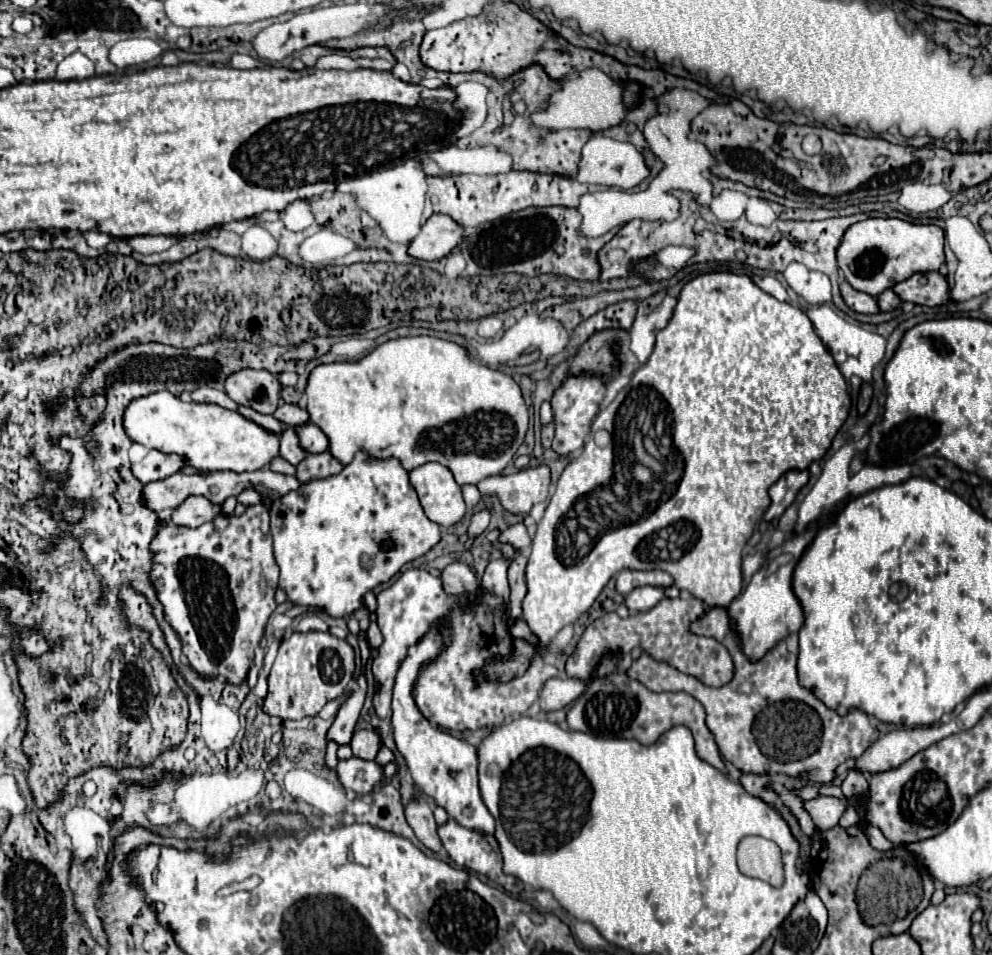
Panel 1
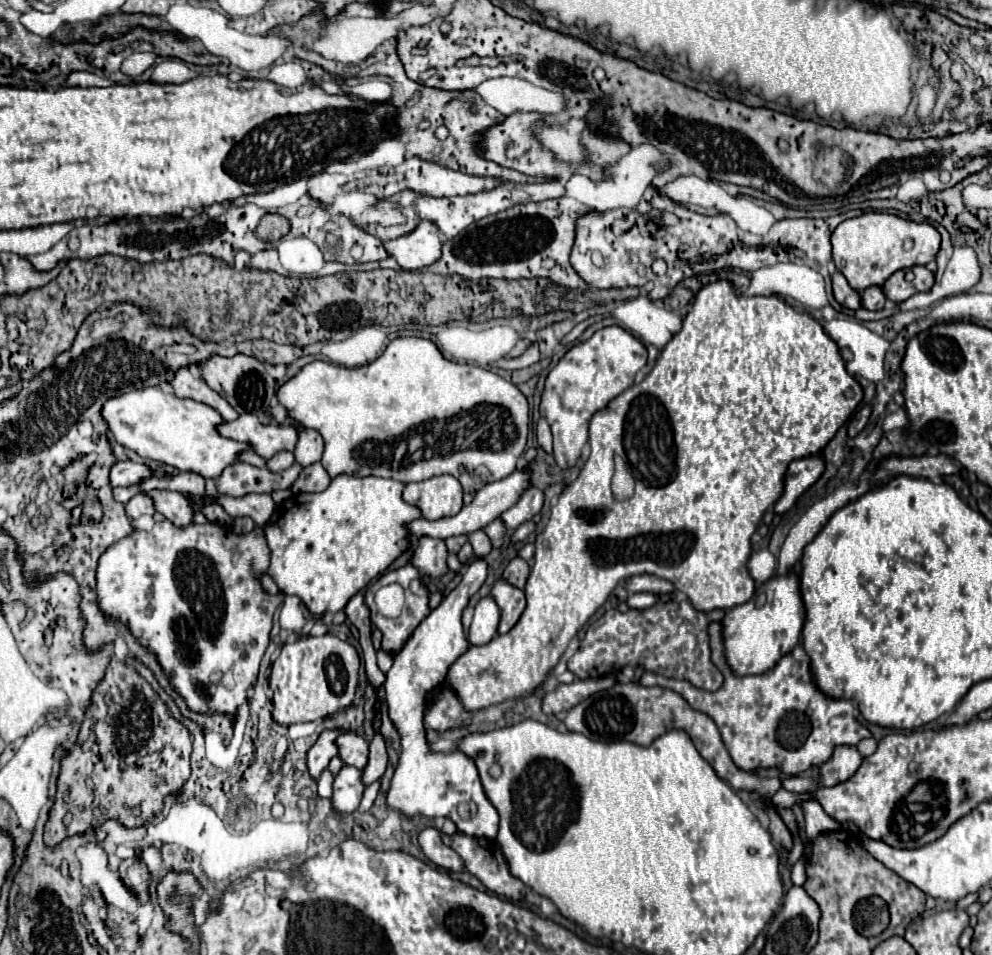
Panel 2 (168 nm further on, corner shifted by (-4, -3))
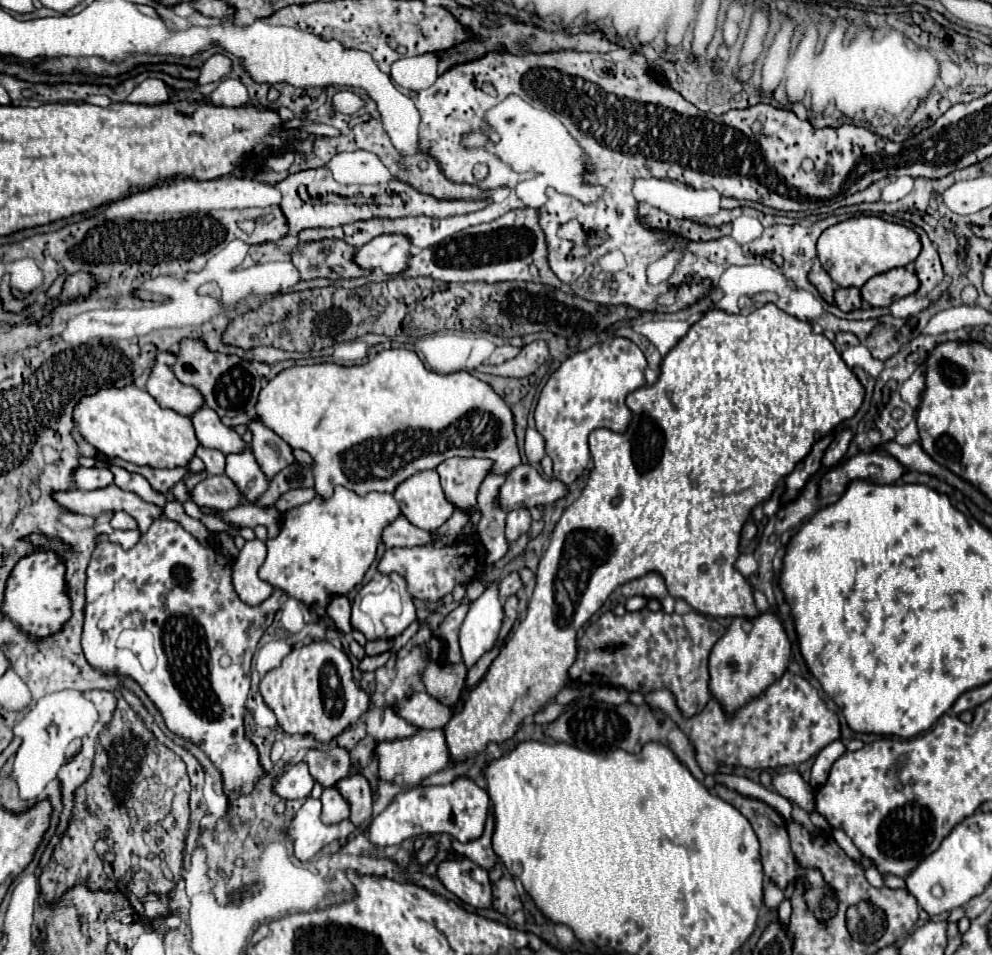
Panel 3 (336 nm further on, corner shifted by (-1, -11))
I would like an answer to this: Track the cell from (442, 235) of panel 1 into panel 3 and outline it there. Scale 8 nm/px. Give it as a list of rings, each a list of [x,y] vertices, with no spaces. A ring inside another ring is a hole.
[[[379,235],[355,253],[355,263],[365,269],[381,269],[387,275],[397,275],[409,269],[411,239],[407,235]]]

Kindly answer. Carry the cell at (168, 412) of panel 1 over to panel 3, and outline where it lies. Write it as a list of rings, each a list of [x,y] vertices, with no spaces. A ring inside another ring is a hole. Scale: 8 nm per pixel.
[[[123,387],[103,389],[75,407],[75,425],[81,435],[107,457],[119,457],[135,465],[149,465],[159,469],[187,467],[195,457],[197,441],[193,419],[173,409],[163,409],[145,389]]]

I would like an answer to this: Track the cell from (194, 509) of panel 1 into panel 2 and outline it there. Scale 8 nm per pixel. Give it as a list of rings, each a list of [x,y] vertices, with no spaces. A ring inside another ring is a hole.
[[[152,489],[146,495],[150,495],[150,499],[154,501],[154,509],[162,513],[168,521],[176,523],[178,527],[186,527],[192,523],[194,511],[188,505],[184,495],[168,491],[168,489]]]

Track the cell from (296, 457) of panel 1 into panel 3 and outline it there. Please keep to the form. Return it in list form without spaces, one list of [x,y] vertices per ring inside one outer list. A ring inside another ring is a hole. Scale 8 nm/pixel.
[[[249,447],[241,455],[227,455],[225,473],[235,479],[237,487],[243,491],[243,495],[247,495],[247,499],[255,499],[255,495],[261,495],[269,487],[269,479],[261,471]]]

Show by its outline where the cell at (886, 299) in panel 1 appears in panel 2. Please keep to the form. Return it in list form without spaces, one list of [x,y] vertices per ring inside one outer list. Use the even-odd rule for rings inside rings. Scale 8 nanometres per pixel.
[[[868,287],[866,291],[860,293],[860,299],[862,299],[862,307],[870,309],[870,311],[876,311],[876,309],[882,309],[884,307],[884,293],[880,287]]]

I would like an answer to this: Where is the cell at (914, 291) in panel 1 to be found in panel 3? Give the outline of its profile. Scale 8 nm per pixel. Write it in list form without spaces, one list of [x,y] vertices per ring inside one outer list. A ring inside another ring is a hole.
[[[899,267],[887,271],[887,275],[875,275],[861,287],[861,297],[871,307],[889,307],[893,301],[913,295],[919,289],[919,279],[915,273]]]

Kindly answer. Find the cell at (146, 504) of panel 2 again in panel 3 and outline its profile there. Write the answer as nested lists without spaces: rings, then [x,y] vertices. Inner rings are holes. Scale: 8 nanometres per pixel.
[[[125,511],[115,513],[111,519],[111,525],[113,525],[113,529],[137,529],[135,519],[131,515],[127,515]]]

